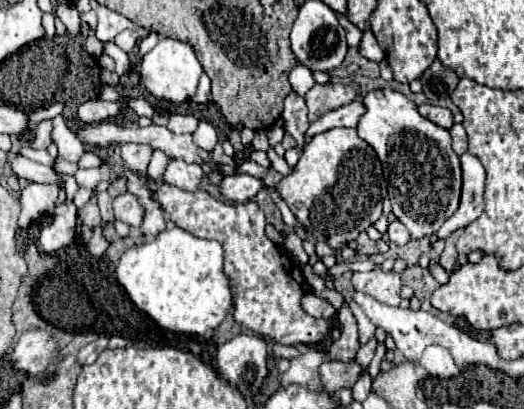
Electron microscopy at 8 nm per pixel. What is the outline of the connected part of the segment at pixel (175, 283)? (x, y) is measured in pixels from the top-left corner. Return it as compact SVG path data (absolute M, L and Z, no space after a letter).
M174 227L174 229L162 231L154 241L126 249L116 267L116 279L126 289L132 303L140 311L144 311L156 325L176 331L176 333L202 335L208 329L216 329L224 321L224 317L232 305L232 293L230 293L228 277L222 271L222 263L224 263L222 247L216 241L200 239L184 229Z

